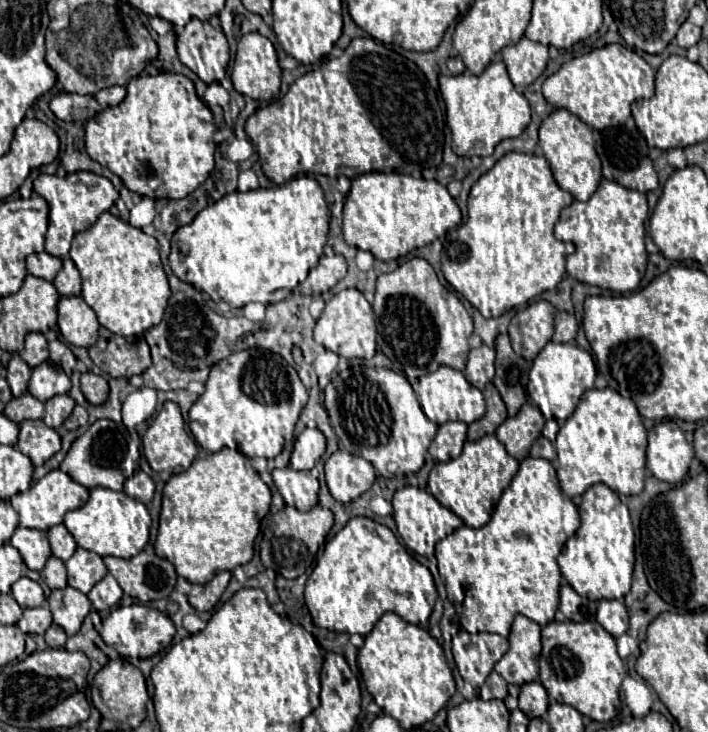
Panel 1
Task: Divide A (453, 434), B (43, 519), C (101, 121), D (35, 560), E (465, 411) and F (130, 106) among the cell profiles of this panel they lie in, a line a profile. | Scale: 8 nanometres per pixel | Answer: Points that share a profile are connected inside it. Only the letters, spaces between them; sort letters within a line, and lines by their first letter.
A
B
C F
D
E

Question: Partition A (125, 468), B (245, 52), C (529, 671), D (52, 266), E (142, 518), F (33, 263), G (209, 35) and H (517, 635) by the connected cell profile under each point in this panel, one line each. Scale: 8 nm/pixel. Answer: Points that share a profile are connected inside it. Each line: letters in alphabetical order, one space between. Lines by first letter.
A
B
C H
D F
E
G

